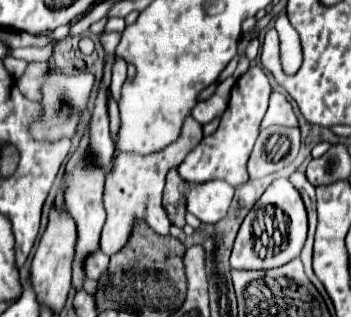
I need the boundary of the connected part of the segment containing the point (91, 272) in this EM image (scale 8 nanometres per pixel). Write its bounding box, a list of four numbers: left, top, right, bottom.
[84,249,108,279]

